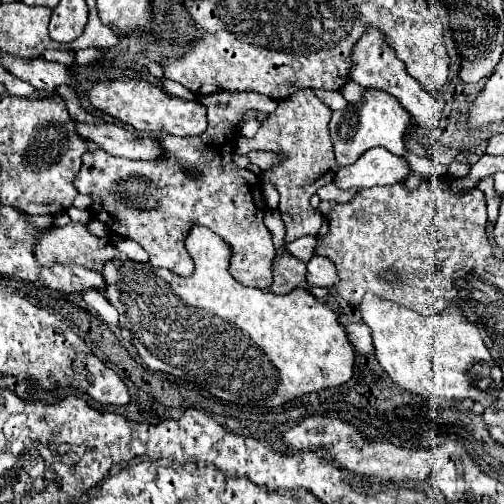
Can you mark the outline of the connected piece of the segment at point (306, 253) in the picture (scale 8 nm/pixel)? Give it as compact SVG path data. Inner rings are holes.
M301 237L301 239L295 239L293 243L287 245L291 255L295 255L297 259L301 259L305 263L313 257L313 247L315 247L315 237Z

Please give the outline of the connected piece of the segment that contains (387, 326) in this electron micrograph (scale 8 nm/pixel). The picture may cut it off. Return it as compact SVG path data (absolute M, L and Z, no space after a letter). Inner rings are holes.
M367 293L359 309L363 323L369 325L373 333L373 345L379 363L405 391L423 395L427 399L471 397L483 407L489 407L497 399L503 373L497 365L493 365L493 357L487 351L477 325L463 315L463 309L457 303L449 303L443 313L427 317L395 301L387 301L377 293ZM481 385L489 385L489 389L483 389Z

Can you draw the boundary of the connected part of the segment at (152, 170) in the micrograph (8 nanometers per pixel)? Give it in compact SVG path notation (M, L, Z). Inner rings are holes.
M219 91L219 93L213 93L209 97L203 97L203 105L207 107L207 123L209 125L201 135L197 135L197 137L165 135L165 137L159 138L159 142L163 145L177 145L177 159L169 157L169 159L163 159L159 163L149 163L149 161L127 161L121 157L113 157L101 149L87 151L83 155L83 169L75 177L75 187L79 189L79 193L89 193L93 197L93 205L91 205L93 219L103 221L115 235L125 237L125 239L133 239L139 245L143 245L143 249L149 253L151 265L167 267L167 269L171 269L183 277L191 275L193 261L191 261L189 253L185 251L183 241L189 235L191 225L199 223L199 225L209 227L213 233L217 233L229 245L233 245L231 275L237 281L241 281L243 285L265 289L273 281L271 279L271 261L275 257L275 247L273 247L269 229L263 225L263 215L267 213L267 205L265 205L263 195L261 195L261 179L247 169L235 167L231 163L231 159L233 159L235 129L243 117L243 113L249 109L271 113L277 109L277 101L271 97L259 95L259 93L231 95L227 91L225 93ZM185 167L197 171L199 175L187 177L183 173Z

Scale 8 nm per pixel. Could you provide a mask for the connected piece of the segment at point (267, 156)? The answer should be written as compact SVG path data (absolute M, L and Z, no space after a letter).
M249 151L247 157L249 157L249 161L251 161L253 165L261 167L263 171L269 169L271 165L275 165L275 163L281 159L279 155L273 155L273 153L267 153L267 151Z

